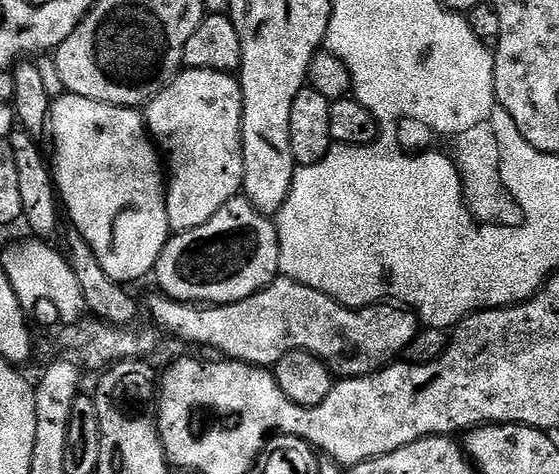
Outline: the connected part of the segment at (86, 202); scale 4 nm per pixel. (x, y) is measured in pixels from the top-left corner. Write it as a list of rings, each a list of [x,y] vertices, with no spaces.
[[[71,92],[55,95],[50,106],[50,119],[48,121],[48,133],[54,139],[54,160],[52,156],[52,175],[56,196],[61,207],[70,215],[73,231],[78,232],[92,246],[96,258],[100,258],[100,266],[104,266],[104,274],[108,278],[119,282],[131,282],[130,280],[142,280],[146,275],[153,273],[158,266],[158,259],[164,250],[167,240],[172,233],[168,222],[168,210],[166,209],[166,189],[168,187],[167,177],[164,175],[164,160],[160,155],[151,135],[146,131],[146,117],[137,108],[121,108],[104,102],[96,102],[92,98],[77,96]]]

